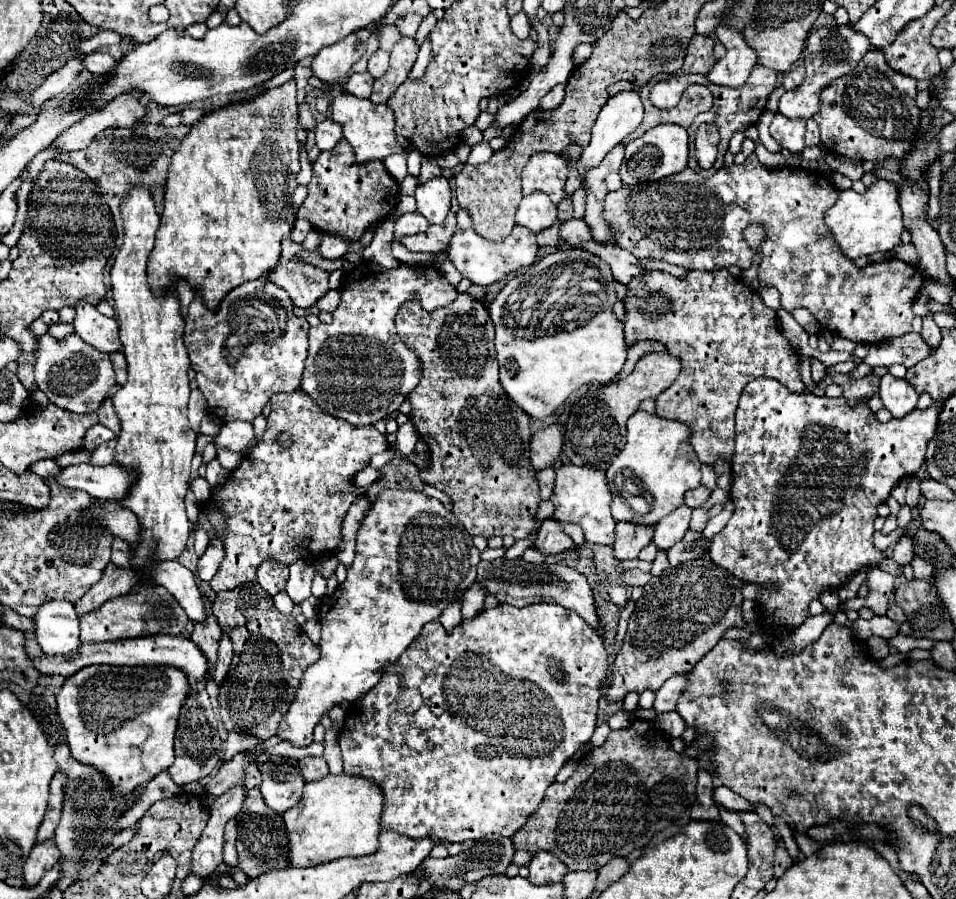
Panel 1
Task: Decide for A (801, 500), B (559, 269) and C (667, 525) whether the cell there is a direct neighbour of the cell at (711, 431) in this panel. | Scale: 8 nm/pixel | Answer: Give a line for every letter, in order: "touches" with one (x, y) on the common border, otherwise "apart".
A: touches (740, 397)
B: touches (623, 336)
C: apart

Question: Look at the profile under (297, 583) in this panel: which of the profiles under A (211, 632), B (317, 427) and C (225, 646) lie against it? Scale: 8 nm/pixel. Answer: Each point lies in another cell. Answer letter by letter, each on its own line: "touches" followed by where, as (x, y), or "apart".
A: apart
B: touches (299, 558)
C: apart

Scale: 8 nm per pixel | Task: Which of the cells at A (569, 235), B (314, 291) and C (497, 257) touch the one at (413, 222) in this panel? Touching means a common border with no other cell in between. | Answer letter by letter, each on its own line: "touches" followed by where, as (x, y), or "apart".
A: apart
B: apart
C: apart

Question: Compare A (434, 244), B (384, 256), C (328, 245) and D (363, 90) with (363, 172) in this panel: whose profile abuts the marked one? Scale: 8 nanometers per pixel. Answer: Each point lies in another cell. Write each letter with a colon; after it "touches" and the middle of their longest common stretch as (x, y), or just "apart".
A: apart
B: touches (380, 222)
C: touches (338, 234)
D: apart

